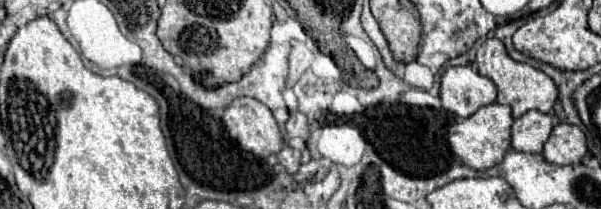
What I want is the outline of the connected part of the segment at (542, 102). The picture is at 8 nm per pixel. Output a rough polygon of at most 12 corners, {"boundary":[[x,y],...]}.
{"boundary":[[489,38],[475,58],[477,72],[497,86],[497,102],[519,118],[551,112],[555,82],[507,56]]}

